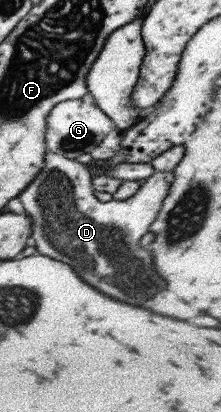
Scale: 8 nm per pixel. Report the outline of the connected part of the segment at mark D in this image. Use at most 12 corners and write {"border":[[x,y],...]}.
{"border":[[45,155],[19,193],[37,254],[112,298],[176,316],[140,244],[174,180],[102,202]]}

